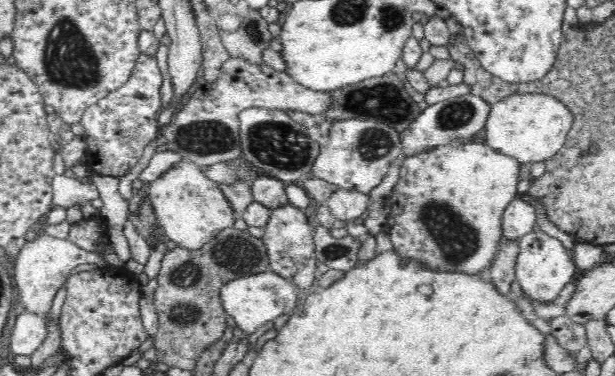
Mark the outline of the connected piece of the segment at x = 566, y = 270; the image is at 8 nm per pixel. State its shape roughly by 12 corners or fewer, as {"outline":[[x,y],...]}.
{"outline":[[540,229],[516,240],[513,276],[531,303],[577,277],[572,254]]}

